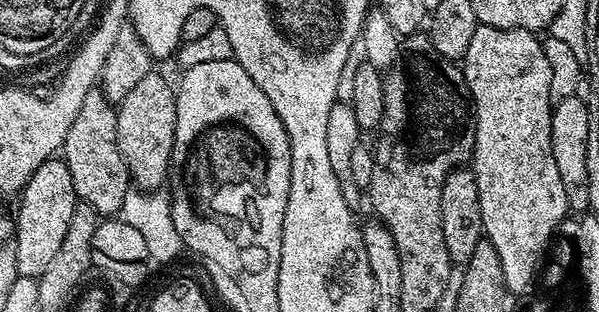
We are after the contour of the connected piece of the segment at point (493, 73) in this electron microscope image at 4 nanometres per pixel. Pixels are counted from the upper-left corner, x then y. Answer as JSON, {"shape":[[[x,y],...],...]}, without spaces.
{"shape":[[[479,24],[462,58],[462,68],[476,118],[476,138],[470,168],[474,171],[474,179],[478,179],[483,236],[498,251],[498,259],[502,259],[502,279],[506,279],[509,294],[528,293],[536,281],[540,264],[541,269],[545,264],[558,226],[570,213],[562,178],[558,175],[558,166],[554,164],[550,135],[553,106],[550,97],[550,62],[546,59],[541,38],[535,32]]]}

